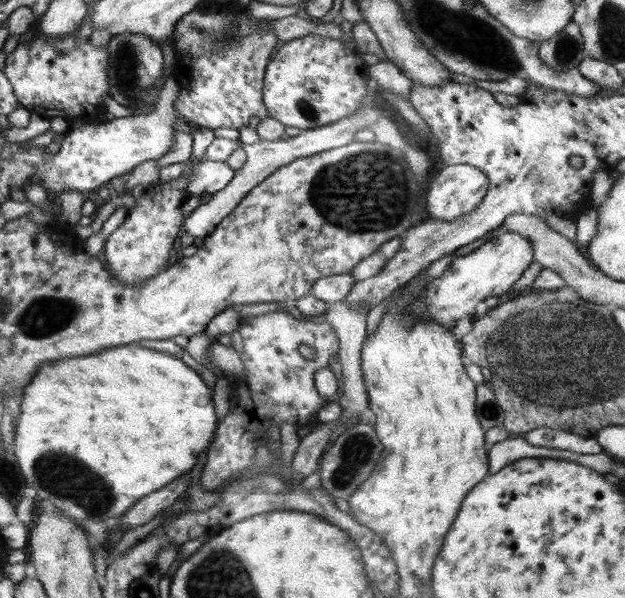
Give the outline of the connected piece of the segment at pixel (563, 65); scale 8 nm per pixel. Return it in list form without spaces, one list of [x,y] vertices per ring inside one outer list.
[[[571,19],[555,38],[541,41],[537,56],[543,66],[553,68],[555,72],[567,72],[571,68],[578,68],[587,54],[583,49],[583,38],[577,23]]]

